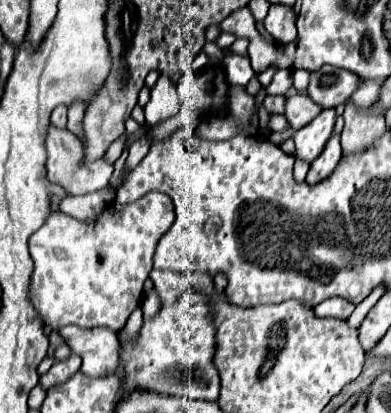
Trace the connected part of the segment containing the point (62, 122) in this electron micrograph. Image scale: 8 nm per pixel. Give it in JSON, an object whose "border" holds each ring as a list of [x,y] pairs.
{"border":[[[57,105],[51,113],[51,123],[57,127],[65,127],[67,125],[67,105]]]}

